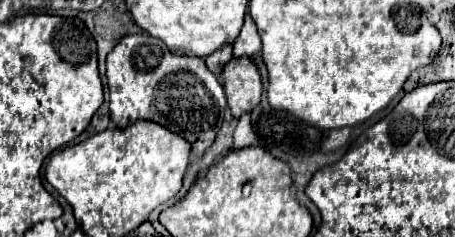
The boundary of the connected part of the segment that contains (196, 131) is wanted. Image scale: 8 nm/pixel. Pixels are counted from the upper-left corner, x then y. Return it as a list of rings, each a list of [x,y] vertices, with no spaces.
[[[146,32],[124,36],[106,58],[106,76],[110,88],[110,116],[118,128],[128,126],[136,120],[152,120],[164,124],[168,130],[184,136],[192,148],[194,156],[202,158],[204,152],[212,146],[226,112],[226,96],[218,78],[208,70],[202,58],[198,56],[176,56],[172,54],[164,42],[152,38]]]

